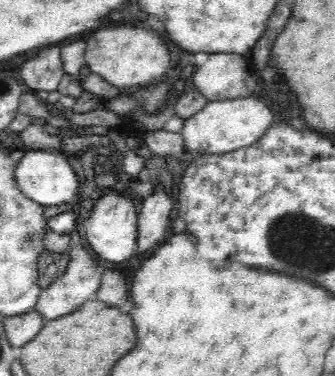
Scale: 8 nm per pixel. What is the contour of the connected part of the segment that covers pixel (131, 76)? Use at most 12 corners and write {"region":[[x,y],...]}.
{"region":[[143,28],[99,30],[84,60],[119,90],[163,76],[171,56]]}

